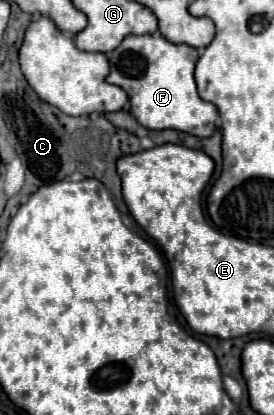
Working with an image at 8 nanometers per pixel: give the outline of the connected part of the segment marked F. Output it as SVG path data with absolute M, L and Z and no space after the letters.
M160 33L152 35L128 35L118 49L108 53L110 75L108 83L122 87L132 105L132 115L146 129L176 129L196 137L210 137L216 131L218 109L202 101L196 91L194 65L198 51L190 45L176 45L164 39Z

